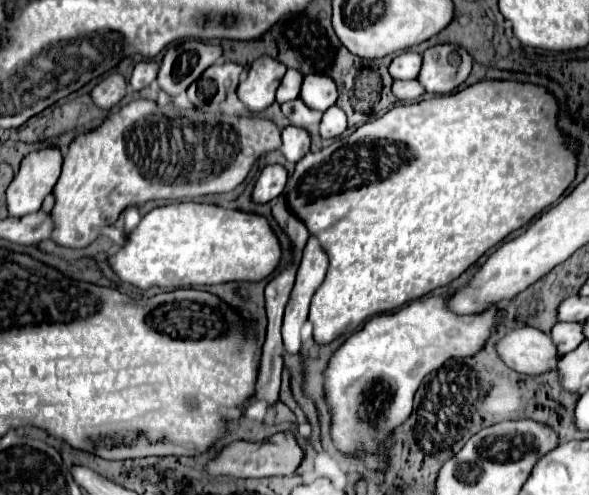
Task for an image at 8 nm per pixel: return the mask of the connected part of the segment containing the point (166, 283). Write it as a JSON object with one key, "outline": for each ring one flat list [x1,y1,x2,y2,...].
{"outline":[[171,203,149,211,127,243,111,255,115,273,139,289,195,287,227,281,261,281,281,261,283,249,263,215,223,209,209,203]]}

